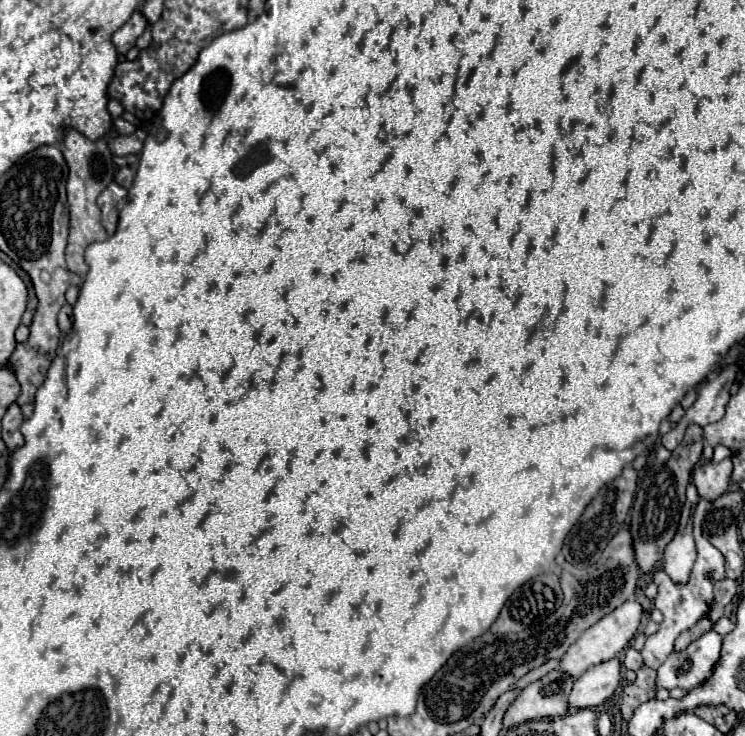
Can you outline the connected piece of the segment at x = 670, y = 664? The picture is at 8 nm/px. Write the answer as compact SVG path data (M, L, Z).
M709 631L693 641L683 651L673 651L665 663L657 669L655 685L663 689L691 689L703 683L707 675L711 675L711 667L719 659L721 651L721 635Z

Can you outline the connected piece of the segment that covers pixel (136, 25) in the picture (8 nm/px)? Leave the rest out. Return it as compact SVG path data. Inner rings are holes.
M135 11L133 15L131 15L131 19L121 27L121 29L117 29L115 33L113 33L113 45L115 45L115 49L119 51L119 53L127 53L133 45L135 45L135 39L143 33L143 29L145 29L145 25L147 25L147 21L143 19L143 15L139 15L139 11Z

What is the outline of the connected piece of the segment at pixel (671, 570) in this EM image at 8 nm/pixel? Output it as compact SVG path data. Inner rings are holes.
M687 485L687 501L681 509L681 519L677 525L677 533L671 539L671 543L665 547L663 553L663 569L675 579L677 583L685 583L691 567L695 563L695 543L691 535L691 513L699 501L699 495L695 491L695 485Z

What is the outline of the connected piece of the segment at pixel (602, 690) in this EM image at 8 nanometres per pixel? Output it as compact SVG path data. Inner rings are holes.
M609 659L607 663L595 665L589 671L585 671L573 685L567 705L569 709L585 709L585 707L597 707L607 697L613 695L613 691L619 685L619 659Z

